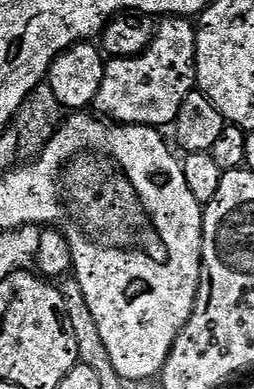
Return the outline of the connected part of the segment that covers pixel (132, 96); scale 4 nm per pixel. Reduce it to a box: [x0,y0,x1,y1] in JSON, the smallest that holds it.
[94,16,197,130]

